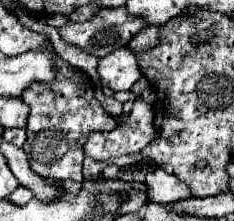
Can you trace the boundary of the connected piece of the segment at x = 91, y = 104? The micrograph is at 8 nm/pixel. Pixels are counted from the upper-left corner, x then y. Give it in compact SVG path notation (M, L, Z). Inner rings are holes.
M68 62L58 64L60 74L50 86L30 86L26 94L22 94L24 104L30 106L28 116L28 138L24 142L24 150L30 162L30 168L36 174L56 180L76 180L82 182L82 160L84 160L84 144L92 132L110 132L116 126L116 120L106 114L100 102L94 96L94 84L88 76L84 76L78 68Z

